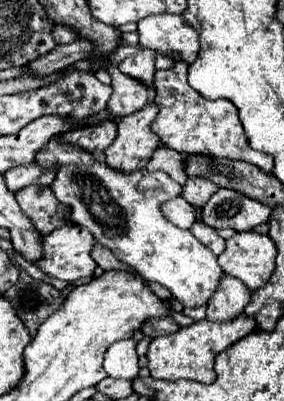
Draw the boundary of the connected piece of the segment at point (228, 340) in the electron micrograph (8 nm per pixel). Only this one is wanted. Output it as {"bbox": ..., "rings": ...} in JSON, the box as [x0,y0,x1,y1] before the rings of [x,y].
{"bbox":[146,314,256,384],"rings":[[[242,314],[228,324],[216,324],[216,322],[200,320],[188,328],[180,328],[172,336],[158,336],[150,342],[150,348],[146,354],[150,376],[158,378],[158,380],[180,380],[180,378],[184,378],[184,380],[194,380],[194,382],[202,382],[202,384],[212,384],[216,380],[214,358],[220,352],[228,350],[234,342],[238,342],[240,338],[250,334],[254,328],[256,328],[256,322]]]}

